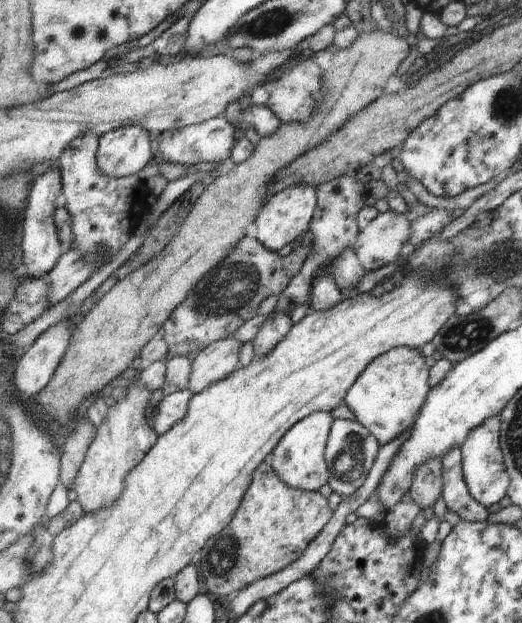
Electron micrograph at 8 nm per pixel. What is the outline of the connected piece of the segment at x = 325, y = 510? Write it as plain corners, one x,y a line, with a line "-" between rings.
263,462
252,473
251,485
229,525
209,539
197,557
203,589
223,601
256,579
281,571
303,555
333,512
327,498
319,492
287,487
274,469

